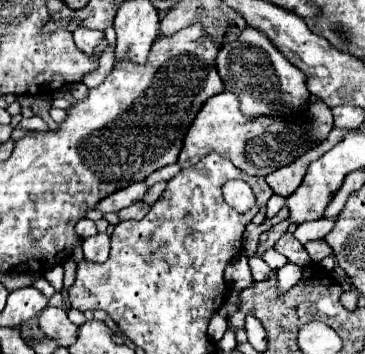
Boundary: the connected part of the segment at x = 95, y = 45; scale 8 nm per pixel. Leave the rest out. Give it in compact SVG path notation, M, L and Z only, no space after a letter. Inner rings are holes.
M78 28L74 32L74 42L80 50L84 50L84 54L94 54L94 56L100 56L104 52L104 48L108 46L106 44L106 38L104 38L104 32L102 30L88 30L88 28Z

